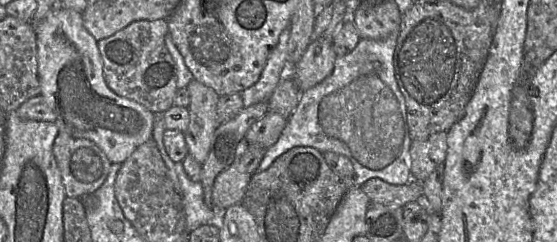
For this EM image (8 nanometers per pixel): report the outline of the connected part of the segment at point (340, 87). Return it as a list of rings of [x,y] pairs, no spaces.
[[[397,34],[383,40],[361,38],[353,51],[337,56],[331,75],[302,92],[279,139],[267,148],[257,171],[268,169],[289,149],[306,146],[348,157],[354,167],[356,186],[372,178],[395,185],[412,183],[412,139],[393,60],[396,40]]]

